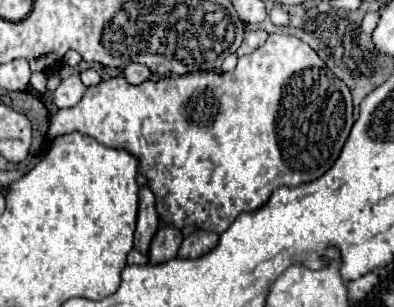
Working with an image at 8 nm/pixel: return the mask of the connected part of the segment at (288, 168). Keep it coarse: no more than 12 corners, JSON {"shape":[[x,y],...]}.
{"shape":[[270,34],[234,72],[112,78],[50,116],[222,234],[320,178],[348,86]]}

